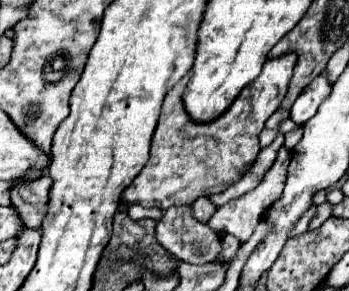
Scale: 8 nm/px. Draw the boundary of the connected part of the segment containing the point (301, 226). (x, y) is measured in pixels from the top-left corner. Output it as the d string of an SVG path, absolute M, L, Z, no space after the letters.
M312 205L309 210L303 214L303 216L296 223L295 227L291 230L289 238L299 236L307 231L307 226L315 214L316 208L316 205Z

